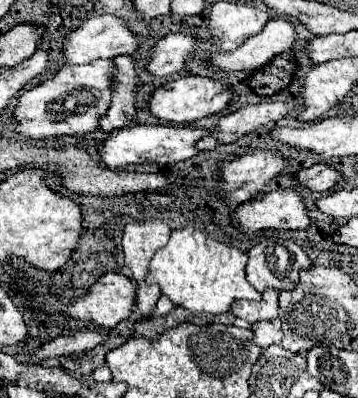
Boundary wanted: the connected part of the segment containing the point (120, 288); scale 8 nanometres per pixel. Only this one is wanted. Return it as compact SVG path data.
M108 272L62 314L76 322L90 322L102 328L114 328L126 320L136 300L136 282L124 274Z

